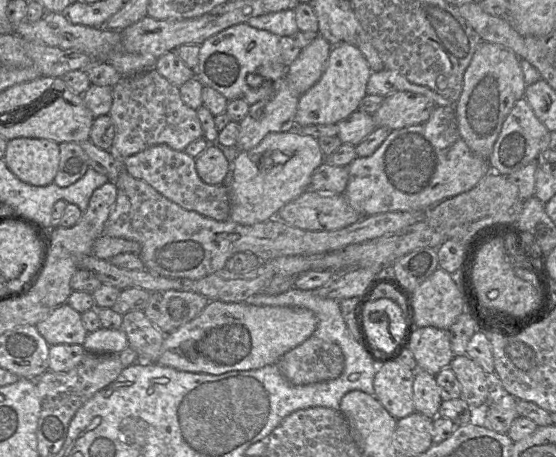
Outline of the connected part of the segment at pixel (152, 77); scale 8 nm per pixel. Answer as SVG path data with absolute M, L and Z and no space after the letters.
M153 67L142 73L123 77L112 87L113 102L109 111L115 125L115 138L109 152L119 163L151 146L165 144L170 148L183 151L193 141L204 136L197 110L186 105L180 96L179 87L164 78Z

